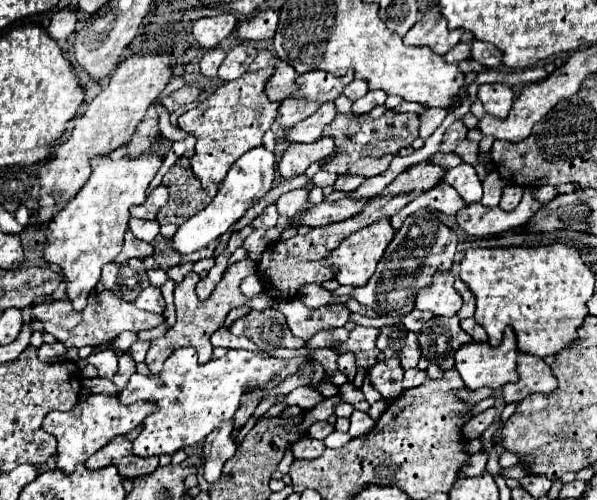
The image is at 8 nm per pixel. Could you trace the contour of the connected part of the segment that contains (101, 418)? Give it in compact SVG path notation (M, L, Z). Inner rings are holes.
M89 395L85 401L79 401L71 411L51 411L43 419L43 429L57 437L57 467L65 473L75 471L77 463L85 463L97 449L107 445L117 435L127 435L131 429L143 423L147 415L155 411L153 401L135 401L123 405L113 395Z

